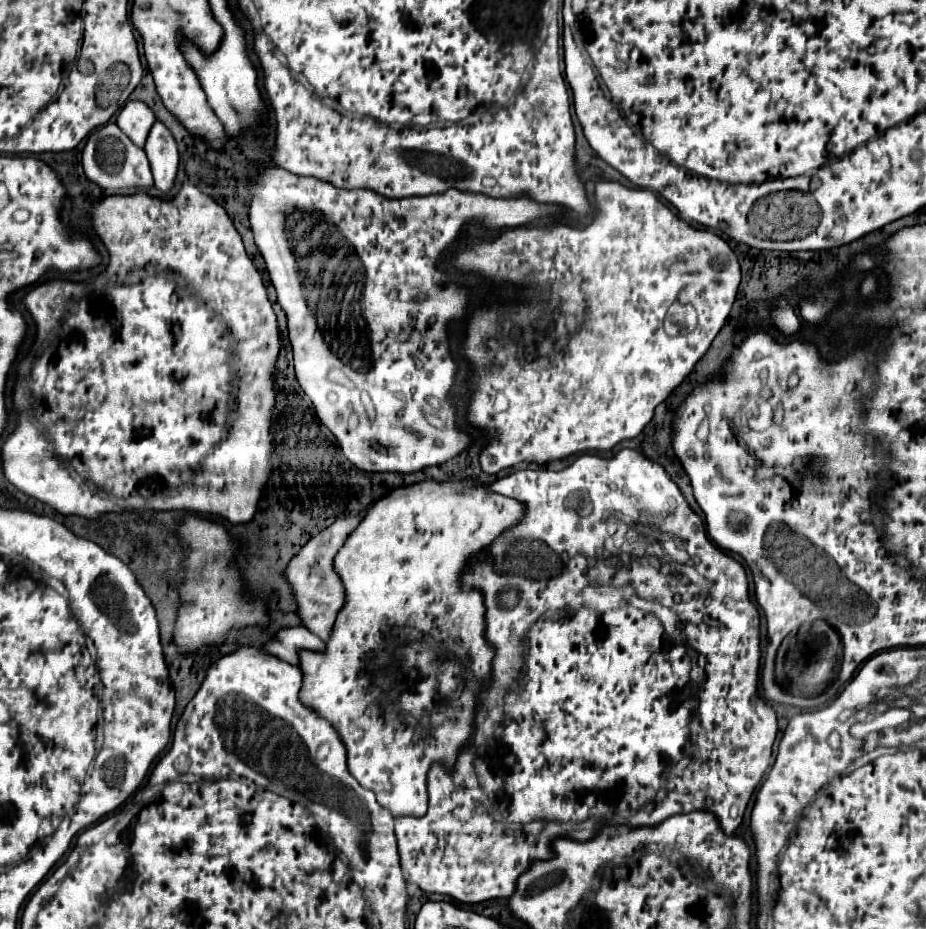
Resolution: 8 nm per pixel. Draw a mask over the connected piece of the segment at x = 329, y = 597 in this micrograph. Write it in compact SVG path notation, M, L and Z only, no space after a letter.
M362 511L360 515L356 515L356 517L336 519L330 527L322 529L318 535L314 535L314 537L304 545L304 547L300 549L300 553L298 553L298 555L288 563L288 569L286 569L288 581L292 583L292 587L294 587L294 591L296 591L298 613L300 613L300 617L302 617L304 625L306 625L314 635L318 635L324 643L326 643L326 641L328 641L328 637L330 637L330 629L332 629L332 625L334 625L334 617L336 617L338 609L342 609L342 605L344 605L344 585L342 585L340 577L334 573L332 561L334 561L334 557L336 557L338 549L346 543L346 537L348 537L348 535L358 527L358 523L362 521L362 515L364 515L364 511Z

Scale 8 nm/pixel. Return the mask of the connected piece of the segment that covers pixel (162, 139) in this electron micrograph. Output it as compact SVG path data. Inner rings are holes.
M160 121L154 123L144 151L152 167L156 189L160 193L168 193L174 185L180 159L178 159L178 147L172 133Z

